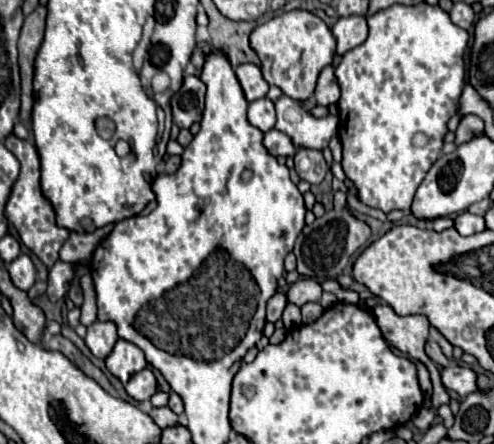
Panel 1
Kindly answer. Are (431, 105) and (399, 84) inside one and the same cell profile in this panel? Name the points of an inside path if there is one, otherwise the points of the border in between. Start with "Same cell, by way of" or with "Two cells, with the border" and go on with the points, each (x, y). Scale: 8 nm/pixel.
Same cell, by way of (420, 100), (416, 87)

